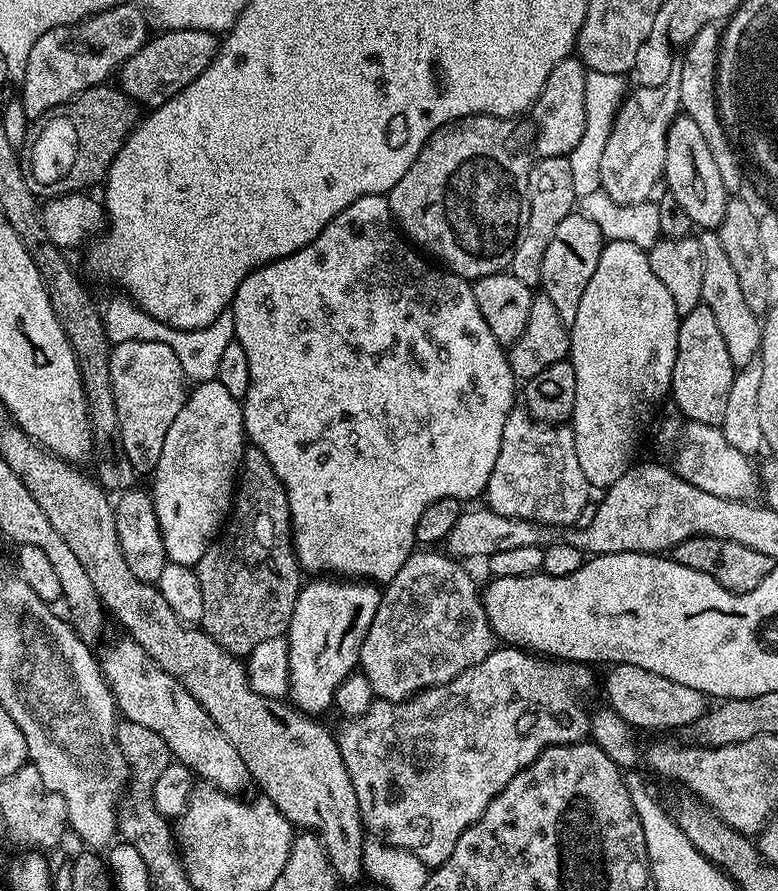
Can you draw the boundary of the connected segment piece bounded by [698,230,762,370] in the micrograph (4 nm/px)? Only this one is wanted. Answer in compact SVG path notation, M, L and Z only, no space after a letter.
M704 230L698 239L702 246L702 302L710 310L714 310L714 318L718 318L718 330L726 341L726 350L730 353L730 362L737 370L747 364L757 363L760 354L761 317L746 306L734 265L730 263L730 254L722 247L719 231Z

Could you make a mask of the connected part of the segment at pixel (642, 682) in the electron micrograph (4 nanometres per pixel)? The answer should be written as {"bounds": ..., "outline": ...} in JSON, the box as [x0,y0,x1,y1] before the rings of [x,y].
{"bounds":[604,664,710,732],"outline":[[[618,664],[609,667],[607,672],[608,681],[604,684],[607,703],[636,730],[649,728],[652,732],[662,732],[666,728],[687,729],[704,715],[710,704],[709,697],[703,696],[691,686],[670,682],[670,678],[662,678],[662,674],[650,674],[650,670],[642,670],[642,666]]]}

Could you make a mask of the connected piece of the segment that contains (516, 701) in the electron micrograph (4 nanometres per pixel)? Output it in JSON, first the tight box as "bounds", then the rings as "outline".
{"bounds":[335,646,596,870],"outline":[[[500,646],[489,656],[482,658],[482,662],[478,662],[470,670],[458,674],[458,678],[454,678],[442,686],[427,688],[425,692],[418,692],[406,701],[390,702],[379,698],[373,699],[372,705],[362,715],[345,719],[343,721],[345,724],[341,726],[340,732],[338,728],[335,733],[338,750],[342,754],[342,762],[346,762],[346,770],[350,774],[350,778],[354,782],[354,790],[358,794],[360,819],[363,820],[365,829],[388,846],[401,848],[416,855],[429,870],[446,862],[446,858],[450,858],[454,846],[458,846],[458,838],[462,838],[462,834],[468,827],[474,822],[478,822],[478,818],[482,818],[486,806],[490,806],[490,802],[494,802],[494,798],[506,786],[506,782],[510,782],[510,778],[514,778],[514,774],[518,774],[523,768],[530,766],[530,762],[534,762],[538,758],[538,754],[542,754],[546,749],[559,744],[578,744],[589,735],[590,716],[587,711],[584,713],[584,708],[580,703],[583,702],[584,695],[591,690],[592,683],[596,680],[596,676],[592,672],[595,671],[586,664],[541,658],[531,651],[521,650],[516,646]]]}

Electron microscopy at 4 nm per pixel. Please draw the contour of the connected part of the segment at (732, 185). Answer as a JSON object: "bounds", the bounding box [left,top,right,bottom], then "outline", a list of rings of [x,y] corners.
{"bounds":[678,24,742,194],"outline":[[[707,24],[694,34],[694,38],[683,49],[684,61],[679,61],[678,87],[680,90],[681,109],[694,118],[696,125],[702,129],[706,138],[706,146],[710,146],[710,154],[714,154],[714,163],[718,166],[718,174],[722,174],[722,182],[728,187],[729,193],[736,194],[740,188],[742,172],[738,168],[736,149],[733,147],[727,134],[724,132],[723,122],[720,120],[719,110],[716,105],[716,69],[719,62],[720,41],[722,28],[720,24]]]}

